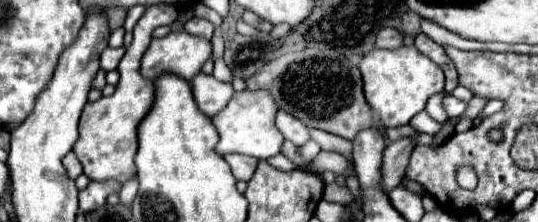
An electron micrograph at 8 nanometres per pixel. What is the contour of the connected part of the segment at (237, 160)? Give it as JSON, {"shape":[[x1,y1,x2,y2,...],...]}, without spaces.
{"shape":[[232,153,232,155,226,155,224,159,230,165,230,169,232,169,232,173,234,173,234,177,238,181,250,181,250,177,254,175,256,165,258,165,258,159,248,157,248,155,236,155,236,153]]}

